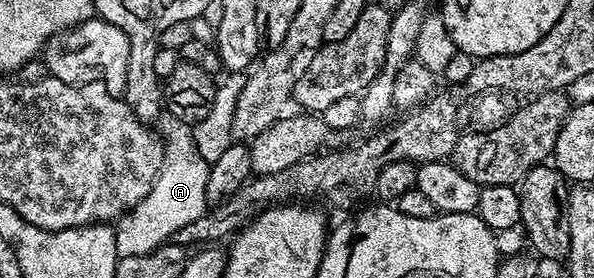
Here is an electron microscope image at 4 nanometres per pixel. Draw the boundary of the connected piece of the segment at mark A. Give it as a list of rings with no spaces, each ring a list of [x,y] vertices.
[[[171,115],[161,116],[159,125],[159,132],[166,144],[164,165],[146,199],[142,199],[115,222],[116,251],[120,257],[144,255],[165,242],[171,242],[182,227],[198,219],[210,205],[207,199],[210,165],[196,150],[193,126]]]

